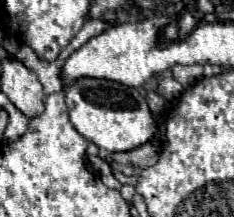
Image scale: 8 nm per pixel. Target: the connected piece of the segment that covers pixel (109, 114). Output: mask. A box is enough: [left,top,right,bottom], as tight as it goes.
[66,77,156,153]

